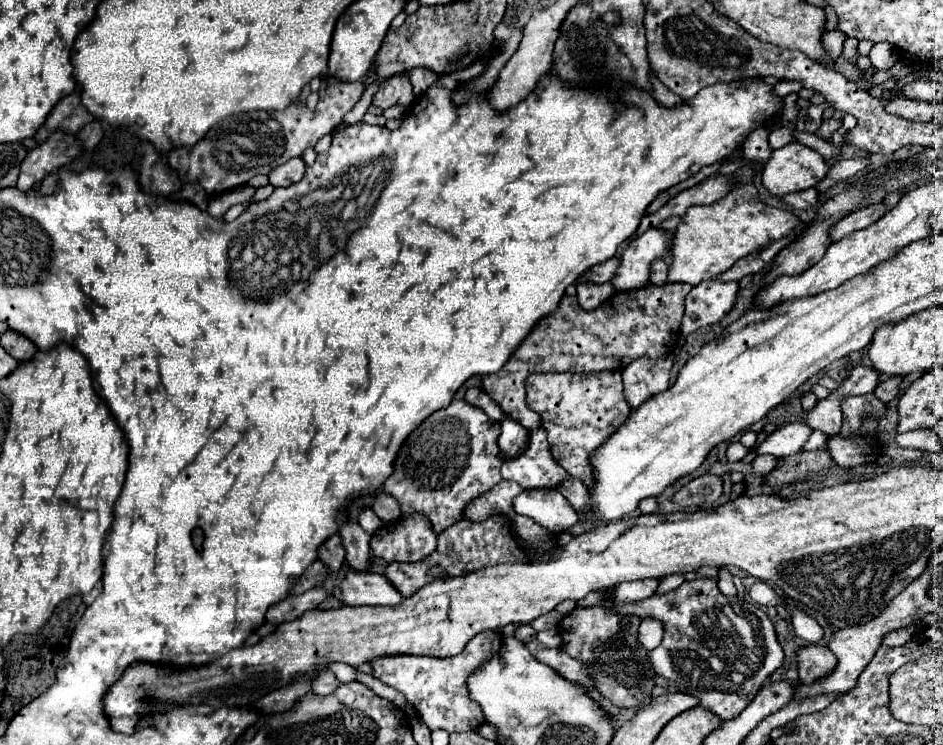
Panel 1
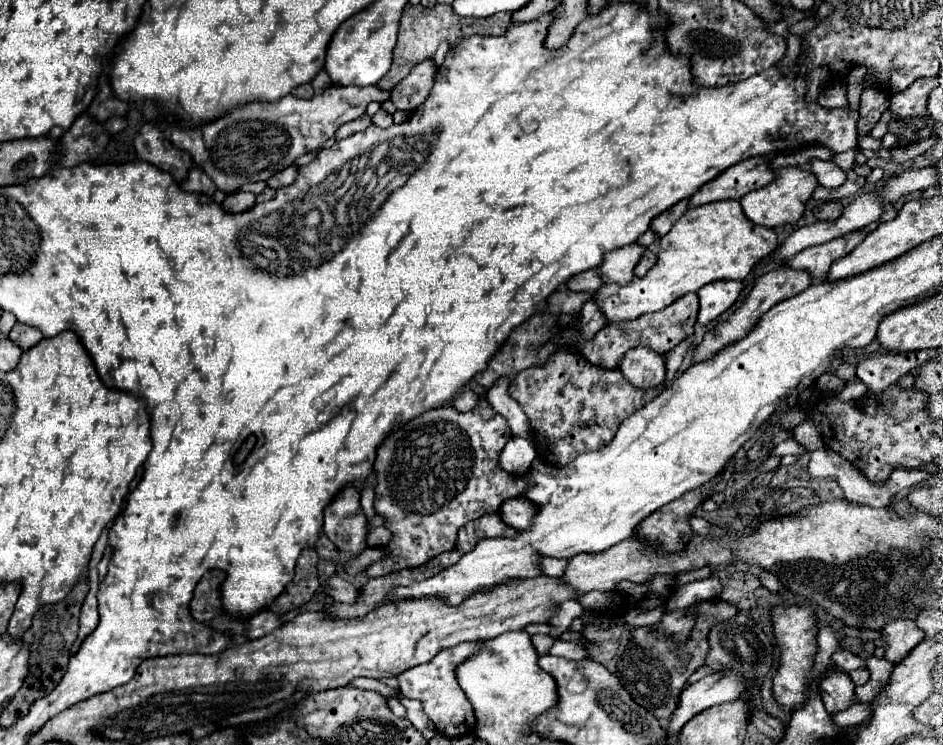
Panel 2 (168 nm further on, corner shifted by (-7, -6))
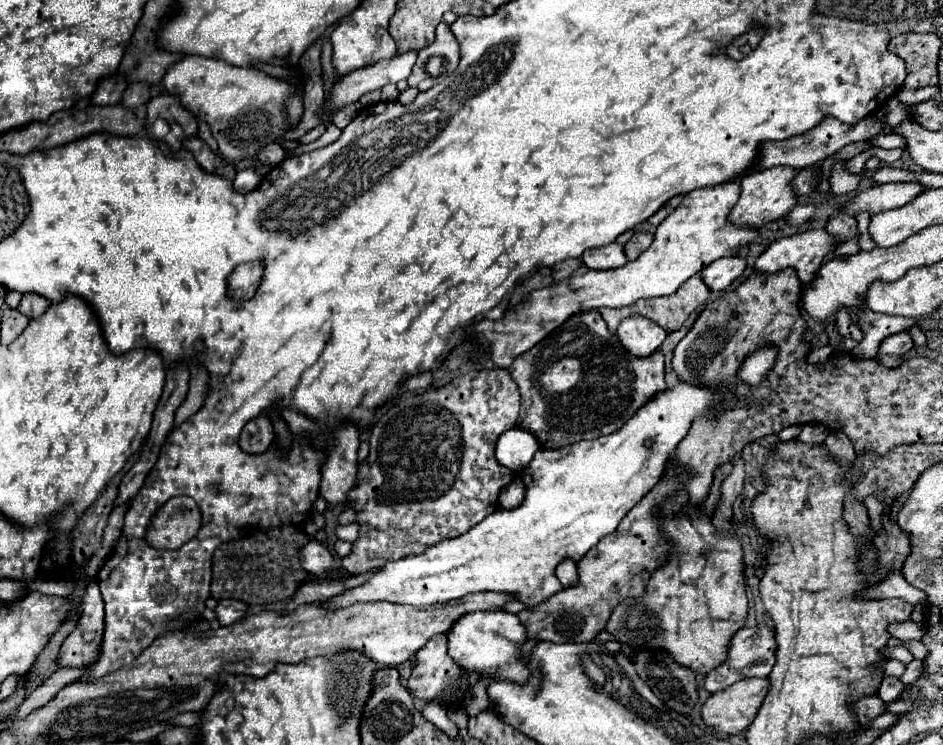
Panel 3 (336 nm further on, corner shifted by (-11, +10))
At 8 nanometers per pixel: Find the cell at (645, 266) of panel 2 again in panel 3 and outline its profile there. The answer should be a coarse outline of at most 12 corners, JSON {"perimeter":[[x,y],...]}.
{"perimeter":[[636,232],[624,246],[626,256],[636,260],[654,240],[648,232]]}

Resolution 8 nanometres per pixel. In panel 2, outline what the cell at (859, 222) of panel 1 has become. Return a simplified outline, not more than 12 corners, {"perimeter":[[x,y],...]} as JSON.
{"perimeter":[[864,234],[846,236],[804,248],[784,266],[806,270],[824,280],[832,262],[846,256]]}

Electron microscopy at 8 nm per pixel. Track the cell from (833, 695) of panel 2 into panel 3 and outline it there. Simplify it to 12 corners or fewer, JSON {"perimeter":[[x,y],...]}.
{"perimeter":[[878,694],[862,696],[850,704],[858,722],[866,726],[884,712]]}

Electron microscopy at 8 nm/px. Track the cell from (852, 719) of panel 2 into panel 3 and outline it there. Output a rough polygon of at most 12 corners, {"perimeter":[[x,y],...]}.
{"perimeter":[[883,678],[878,695],[885,702],[900,699],[906,689],[900,679]]}

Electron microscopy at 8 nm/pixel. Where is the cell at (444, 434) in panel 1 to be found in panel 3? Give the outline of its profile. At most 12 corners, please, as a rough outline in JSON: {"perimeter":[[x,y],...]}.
{"perimeter":[[508,370],[402,394],[348,494],[350,574],[456,538],[516,472]]}

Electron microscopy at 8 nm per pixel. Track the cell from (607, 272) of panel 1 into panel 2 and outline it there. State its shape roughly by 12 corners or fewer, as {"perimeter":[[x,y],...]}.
{"perimeter":[[586,270],[566,282],[570,290],[594,294],[602,286],[596,270]]}

